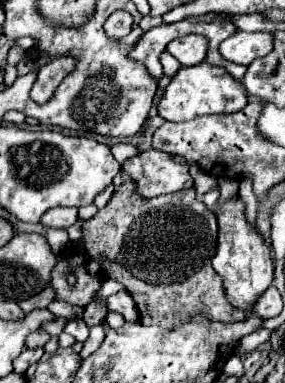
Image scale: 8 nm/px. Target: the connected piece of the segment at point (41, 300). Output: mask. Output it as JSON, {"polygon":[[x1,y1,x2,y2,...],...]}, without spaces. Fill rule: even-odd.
{"polygon":[[49,283,49,285,47,285,41,293,37,293,35,297,21,301,21,303,19,303,19,307,21,307,25,313,29,313,31,309,37,309,37,307,47,307,53,299,55,299,55,289,53,289,53,285]]}

